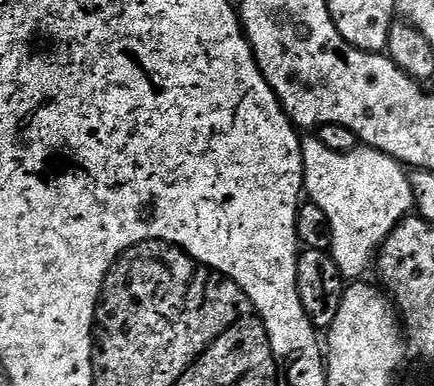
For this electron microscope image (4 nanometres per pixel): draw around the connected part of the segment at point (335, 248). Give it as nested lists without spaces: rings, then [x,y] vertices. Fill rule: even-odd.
[[[316,137],[302,139],[302,160],[304,161],[304,191],[309,202],[320,205],[324,209],[324,217],[328,217],[330,226],[330,249],[340,273],[347,280],[354,281],[366,270],[371,270],[379,247],[390,235],[392,229],[398,227],[403,219],[414,211],[414,198],[407,168],[398,160],[379,151],[359,149],[348,153],[332,153]]]

